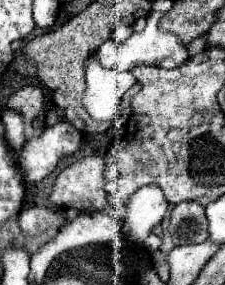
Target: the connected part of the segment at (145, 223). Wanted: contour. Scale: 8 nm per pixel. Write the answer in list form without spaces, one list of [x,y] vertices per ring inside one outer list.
[[[143,186],[139,188],[129,204],[127,204],[127,216],[123,232],[131,240],[145,240],[145,236],[151,234],[151,230],[161,224],[161,220],[167,214],[169,202],[165,200],[159,186]]]

